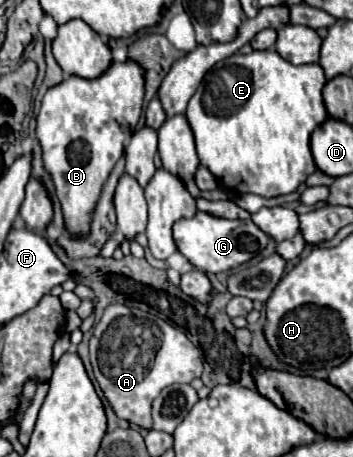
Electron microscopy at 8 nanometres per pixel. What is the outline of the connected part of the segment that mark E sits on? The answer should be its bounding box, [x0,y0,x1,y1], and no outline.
[185,48,327,198]

